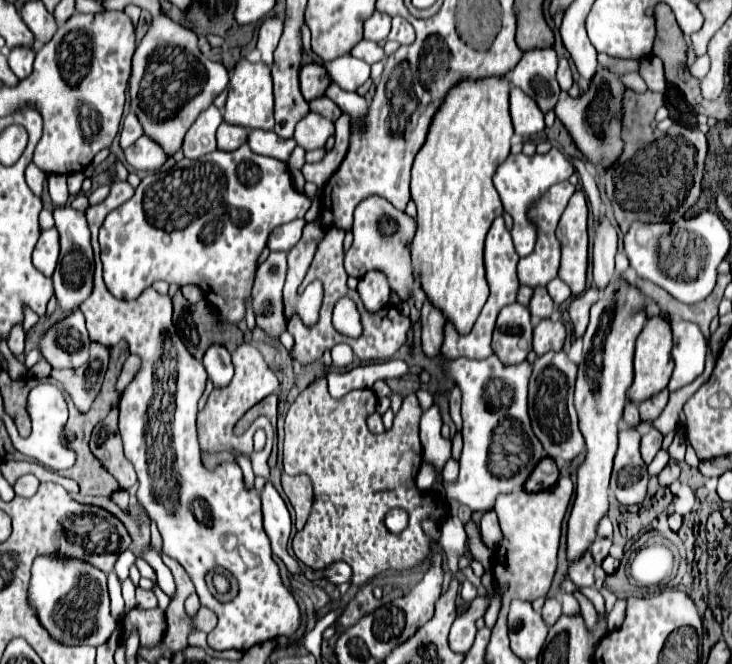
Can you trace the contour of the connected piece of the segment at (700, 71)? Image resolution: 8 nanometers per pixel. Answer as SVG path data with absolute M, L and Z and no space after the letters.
M703 55L699 59L695 59L695 63L689 67L689 73L695 77L695 79L703 79L703 75L709 71L709 57Z

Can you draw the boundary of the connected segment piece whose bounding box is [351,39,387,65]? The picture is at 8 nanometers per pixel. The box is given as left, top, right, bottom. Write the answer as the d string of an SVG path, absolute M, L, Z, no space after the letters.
M363 39L361 43L357 43L357 47L353 47L351 55L357 57L357 59L363 59L363 61L369 63L369 65L373 65L373 63L377 63L377 61L383 61L383 59L387 57L377 43L367 41L367 39Z

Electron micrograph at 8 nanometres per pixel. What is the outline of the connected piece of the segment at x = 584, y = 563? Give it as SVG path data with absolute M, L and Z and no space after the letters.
M589 551L581 559L569 563L569 579L579 587L589 587L595 583L593 571L595 571L595 563L593 563L593 557L589 555Z

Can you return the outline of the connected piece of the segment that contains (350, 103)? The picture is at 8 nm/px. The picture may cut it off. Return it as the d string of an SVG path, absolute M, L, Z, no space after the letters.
M333 81L329 83L325 95L327 95L331 101L335 101L335 103L341 107L341 111L351 113L353 119L363 117L363 115L367 113L367 105L369 105L369 103L367 103L363 97L359 97L357 93L343 91L343 89L341 89L337 83L333 83Z

